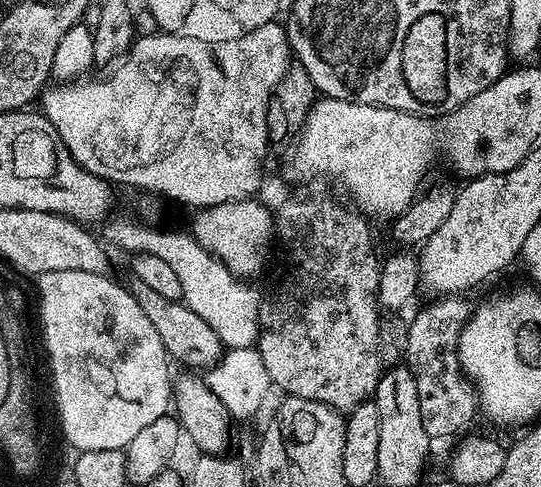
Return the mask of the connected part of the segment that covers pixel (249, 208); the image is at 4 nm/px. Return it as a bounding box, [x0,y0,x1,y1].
[190,197,274,281]

